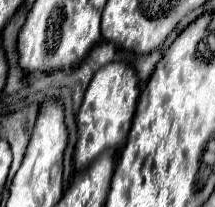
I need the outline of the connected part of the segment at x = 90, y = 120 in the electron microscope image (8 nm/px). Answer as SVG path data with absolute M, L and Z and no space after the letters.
M111 62L111 66L103 66L103 70L95 72L95 78L91 80L83 104L77 112L77 128L79 128L75 146L77 168L85 168L107 148L125 146L137 98L139 98L139 78L129 64Z

